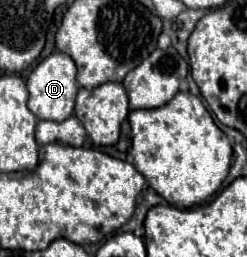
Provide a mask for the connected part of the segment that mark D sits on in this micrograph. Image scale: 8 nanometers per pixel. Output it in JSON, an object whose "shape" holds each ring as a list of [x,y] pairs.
{"shape":[[[55,51],[49,57],[45,57],[29,75],[27,89],[29,89],[29,109],[37,119],[49,119],[49,121],[65,121],[73,115],[75,97],[77,97],[77,79],[75,79],[75,63],[69,55]]]}

